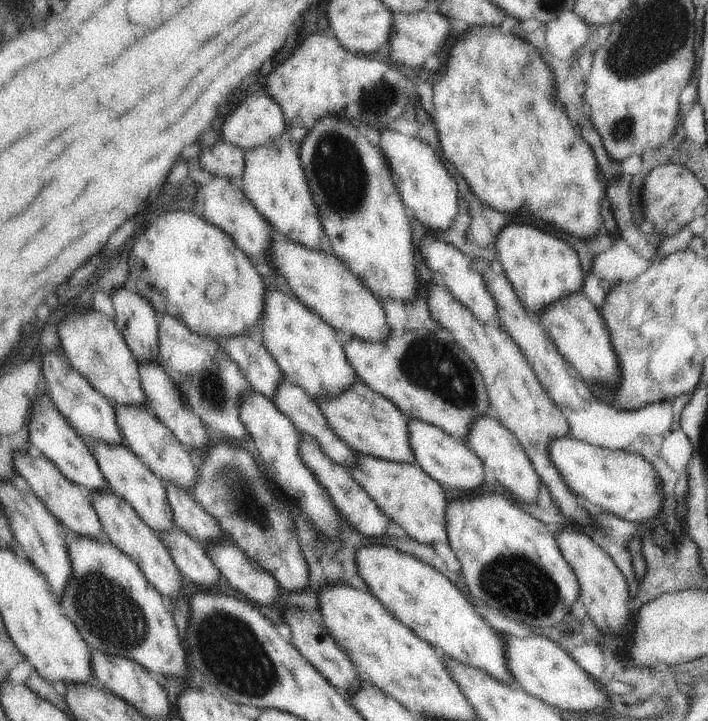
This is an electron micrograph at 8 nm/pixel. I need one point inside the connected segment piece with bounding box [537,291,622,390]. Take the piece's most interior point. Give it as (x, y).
(574, 324)

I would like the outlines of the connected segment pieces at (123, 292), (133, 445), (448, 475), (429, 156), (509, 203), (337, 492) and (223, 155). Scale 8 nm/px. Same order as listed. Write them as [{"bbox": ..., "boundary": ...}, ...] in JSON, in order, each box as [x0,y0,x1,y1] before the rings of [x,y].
[{"bbox":[110,286,160,362],"boundary":[[[125,286],[116,288],[110,298],[116,314],[114,324],[135,358],[140,362],[157,360],[160,354],[158,312],[140,293]]]},{"bbox":[114,404,198,490],"boundary":[[[116,404],[114,406],[114,416],[118,422],[118,428],[122,432],[122,440],[148,468],[165,483],[176,484],[184,490],[189,490],[196,486],[198,480],[198,468],[189,459],[189,450],[181,443],[175,434],[159,418],[152,413],[147,406],[138,404]]]},{"bbox":[408,420,486,492],"boundary":[[[408,420],[408,444],[412,446],[414,452],[414,463],[416,463],[432,480],[441,482],[450,489],[464,490],[464,492],[474,492],[482,488],[486,482],[484,478],[484,464],[482,460],[470,452],[470,448],[463,441],[441,428],[418,420]]]},{"bbox":[379,128,458,232],"boundary":[[[386,128],[380,131],[379,146],[386,157],[401,201],[414,211],[416,220],[431,232],[446,232],[458,214],[458,184],[434,150],[418,137]]]},{"bbox":[432,24,606,238],"boundary":[[[484,24],[484,26],[472,26],[467,29],[465,36],[458,38],[455,42],[449,44],[447,60],[442,74],[442,80],[438,80],[434,84],[434,106],[436,106],[436,114],[432,117],[432,124],[436,128],[436,134],[439,134],[440,145],[443,154],[449,162],[454,164],[462,178],[466,180],[470,190],[481,200],[485,206],[490,206],[494,210],[500,212],[508,212],[508,214],[518,214],[518,212],[526,212],[528,214],[528,204],[530,204],[530,216],[536,216],[538,220],[544,220],[546,224],[554,224],[558,230],[564,230],[570,236],[576,238],[596,238],[598,228],[602,226],[602,212],[600,212],[600,200],[606,196],[606,184],[602,182],[602,174],[598,168],[598,162],[594,158],[592,146],[574,132],[570,118],[564,110],[564,106],[558,101],[556,94],[560,85],[556,84],[556,76],[550,68],[550,64],[542,59],[542,56],[536,46],[532,46],[530,42],[526,42],[524,38],[520,38],[512,32],[503,33],[499,30],[500,24]]]},{"bbox":[298,434,391,538],"boundary":[[[302,434],[302,442],[298,446],[298,454],[300,458],[304,460],[304,464],[314,472],[316,480],[320,482],[320,486],[326,490],[328,498],[331,498],[331,501],[336,506],[336,510],[344,518],[346,523],[349,523],[354,529],[358,530],[362,536],[366,538],[380,538],[380,536],[386,536],[390,534],[390,524],[391,520],[381,511],[381,508],[376,506],[376,502],[366,494],[365,490],[362,490],[352,477],[350,476],[349,471],[340,464],[336,464],[334,460],[330,460],[324,450],[320,448],[318,444],[318,438],[310,436],[310,434]]]},{"bbox":[204,142,246,182],"boundary":[[[218,142],[212,148],[204,148],[204,170],[239,182],[244,174],[244,154],[246,151],[235,144]]]}]

